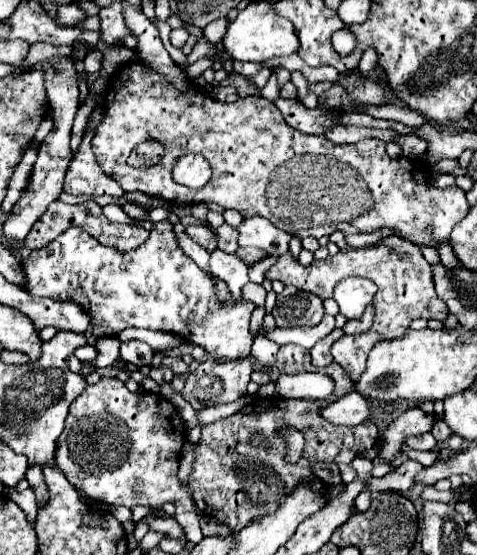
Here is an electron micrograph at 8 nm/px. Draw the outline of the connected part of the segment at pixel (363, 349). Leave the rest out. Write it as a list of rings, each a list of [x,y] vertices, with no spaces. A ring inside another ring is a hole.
[[[392,235],[386,239],[380,239],[378,243],[362,249],[340,249],[334,257],[326,257],[322,261],[312,261],[308,267],[300,265],[292,253],[284,253],[278,257],[278,261],[264,273],[266,279],[270,281],[282,281],[284,285],[294,285],[296,289],[314,293],[322,299],[332,298],[334,285],[342,281],[344,277],[366,277],[378,285],[378,293],[374,295],[374,321],[372,327],[366,333],[358,335],[344,335],[338,339],[332,347],[330,353],[342,369],[350,375],[352,383],[358,383],[358,377],[366,371],[366,357],[374,343],[382,339],[398,339],[408,331],[408,323],[414,319],[438,319],[444,321],[448,315],[448,309],[444,301],[436,295],[434,283],[432,283],[432,269],[430,263],[422,257],[418,245]]]

